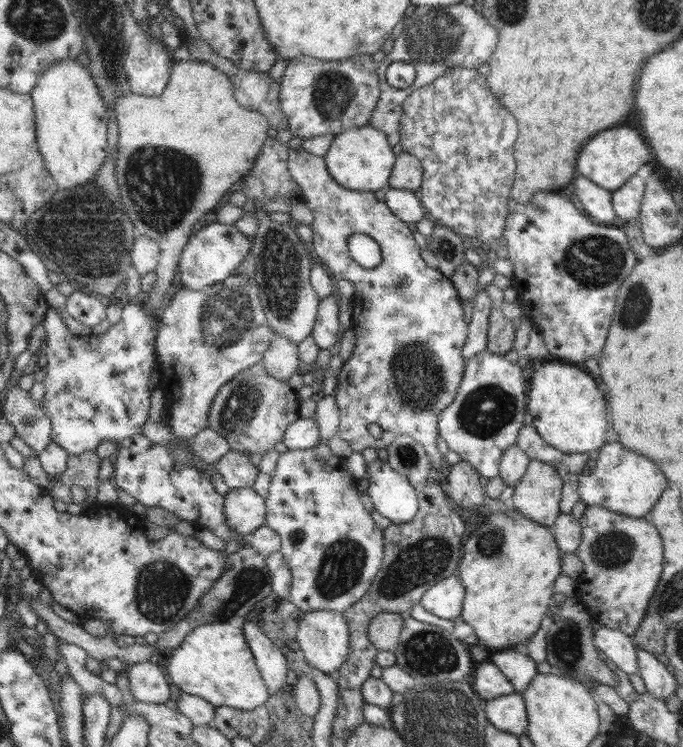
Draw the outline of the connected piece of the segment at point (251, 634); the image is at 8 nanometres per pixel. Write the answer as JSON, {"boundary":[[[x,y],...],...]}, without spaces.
{"boundary":[[[244,622],[241,628],[246,635],[246,643],[252,650],[256,666],[269,690],[269,694],[276,694],[288,682],[292,682],[290,662],[270,642],[268,636],[260,632],[260,628],[254,622]]]}

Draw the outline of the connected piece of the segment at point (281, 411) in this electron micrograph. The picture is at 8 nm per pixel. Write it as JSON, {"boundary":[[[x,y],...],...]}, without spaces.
{"boundary":[[[260,361],[238,372],[230,382],[226,382],[218,389],[218,394],[214,397],[208,413],[208,427],[221,434],[233,452],[245,455],[252,464],[257,466],[264,455],[269,451],[274,451],[276,444],[285,440],[286,428],[299,419],[299,404],[298,393],[288,385],[288,380],[280,381],[272,377]]]}

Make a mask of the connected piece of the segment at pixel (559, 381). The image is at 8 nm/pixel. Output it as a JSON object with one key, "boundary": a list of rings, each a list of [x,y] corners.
{"boundary":[[[566,362],[547,363],[534,371],[533,379],[530,382],[528,390],[528,402],[526,402],[527,412],[533,416],[531,422],[536,431],[540,433],[542,439],[551,444],[553,448],[570,454],[584,454],[593,451],[600,451],[606,440],[606,426],[608,426],[608,418],[606,418],[606,400],[598,390],[598,382],[580,365],[567,364]]]}

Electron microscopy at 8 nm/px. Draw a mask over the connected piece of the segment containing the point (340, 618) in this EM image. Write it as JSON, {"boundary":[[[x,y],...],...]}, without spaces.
{"boundary":[[[317,610],[305,612],[300,621],[296,638],[309,665],[322,670],[322,673],[335,674],[350,654],[350,633],[343,612]]]}

